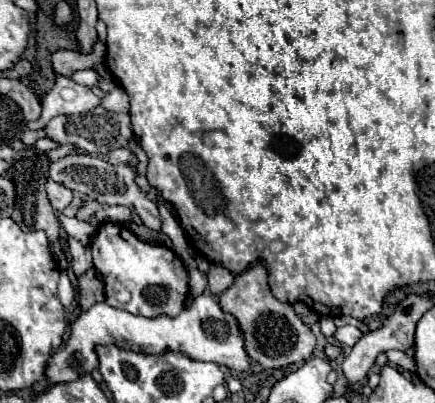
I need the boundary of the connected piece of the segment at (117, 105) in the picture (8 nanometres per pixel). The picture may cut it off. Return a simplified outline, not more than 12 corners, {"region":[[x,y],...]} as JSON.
{"region":[[123,88],[103,94],[101,106],[109,112],[129,112]]}

